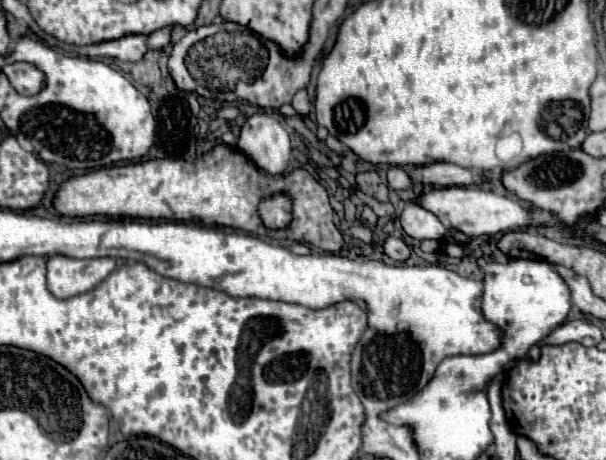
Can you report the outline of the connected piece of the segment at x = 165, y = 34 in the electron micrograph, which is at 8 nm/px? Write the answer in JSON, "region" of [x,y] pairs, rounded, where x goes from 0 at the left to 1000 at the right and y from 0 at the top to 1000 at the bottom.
{"region":[[[266,61],[246,78],[246,100],[249,104],[269,104],[279,96],[279,78],[282,78],[282,61]]]}

